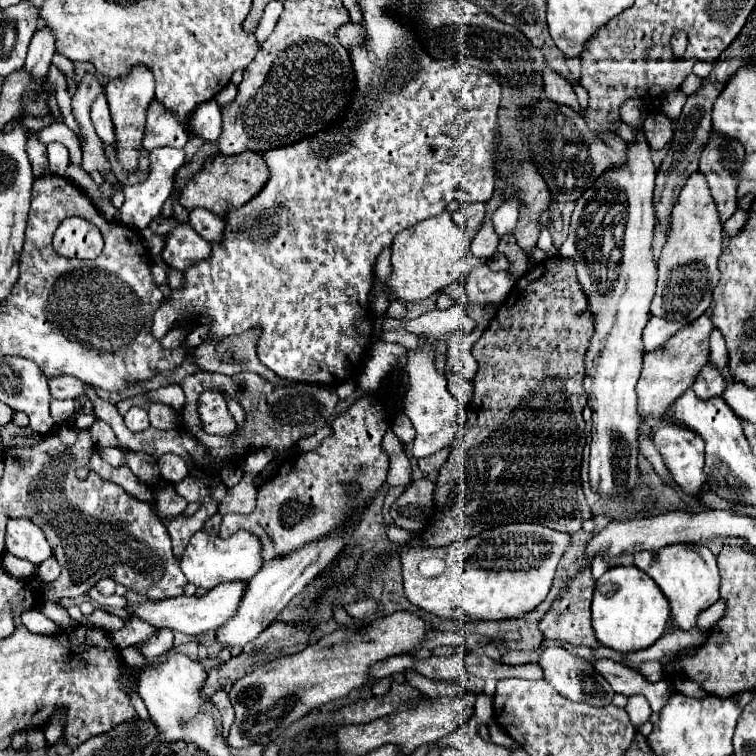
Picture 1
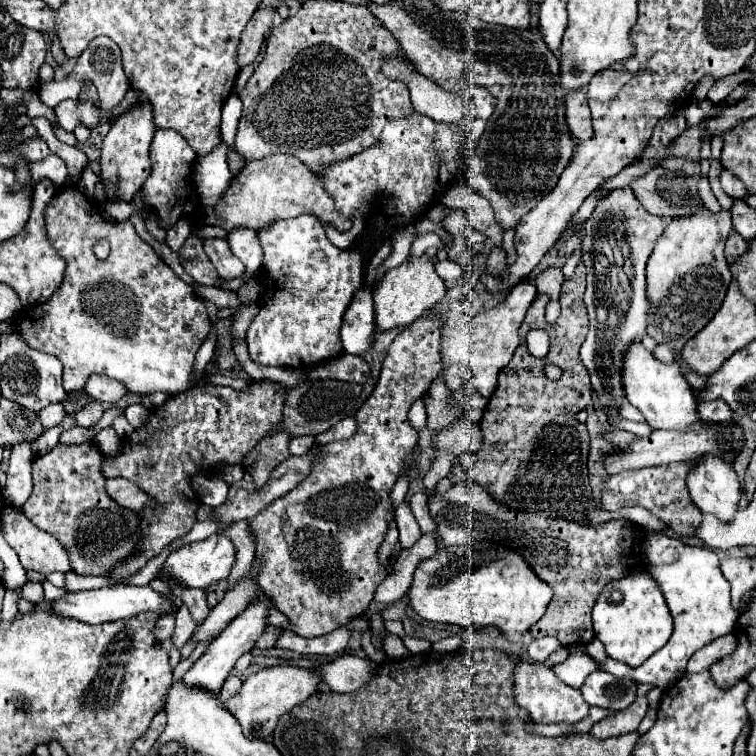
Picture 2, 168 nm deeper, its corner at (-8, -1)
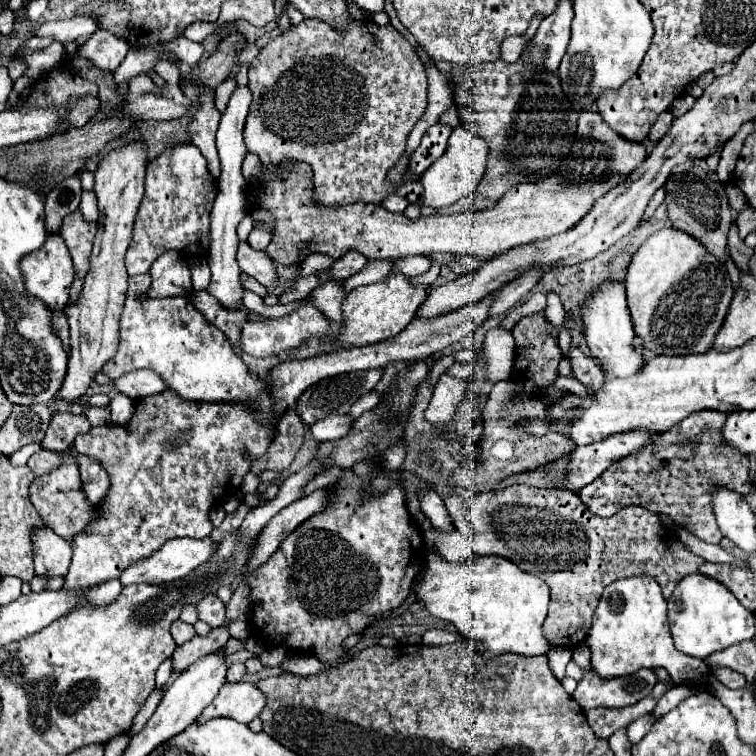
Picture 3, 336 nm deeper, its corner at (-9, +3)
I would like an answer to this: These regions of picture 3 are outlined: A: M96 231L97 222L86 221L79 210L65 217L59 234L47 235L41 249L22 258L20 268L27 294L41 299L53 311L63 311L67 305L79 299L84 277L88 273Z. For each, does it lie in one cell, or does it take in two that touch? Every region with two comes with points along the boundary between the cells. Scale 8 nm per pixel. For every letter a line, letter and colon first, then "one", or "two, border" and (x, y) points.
A: two, border (59, 234), (74, 263), (75, 274), (69, 292), (70, 302)

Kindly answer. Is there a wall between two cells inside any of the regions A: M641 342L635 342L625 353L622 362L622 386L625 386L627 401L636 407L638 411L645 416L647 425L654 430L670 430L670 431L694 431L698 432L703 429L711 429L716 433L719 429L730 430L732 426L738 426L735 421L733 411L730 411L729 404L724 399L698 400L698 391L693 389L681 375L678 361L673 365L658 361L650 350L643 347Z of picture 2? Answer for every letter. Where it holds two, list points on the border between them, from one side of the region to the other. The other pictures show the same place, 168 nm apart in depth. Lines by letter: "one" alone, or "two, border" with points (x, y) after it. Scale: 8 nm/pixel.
A: two, border (699, 401), (698, 414), (703, 420), (734, 420)

